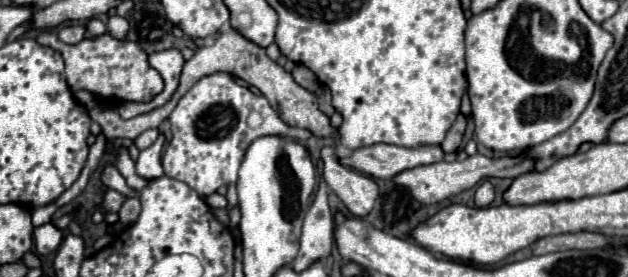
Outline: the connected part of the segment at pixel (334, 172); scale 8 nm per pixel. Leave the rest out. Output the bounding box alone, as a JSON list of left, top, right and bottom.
[322,146,379,216]

